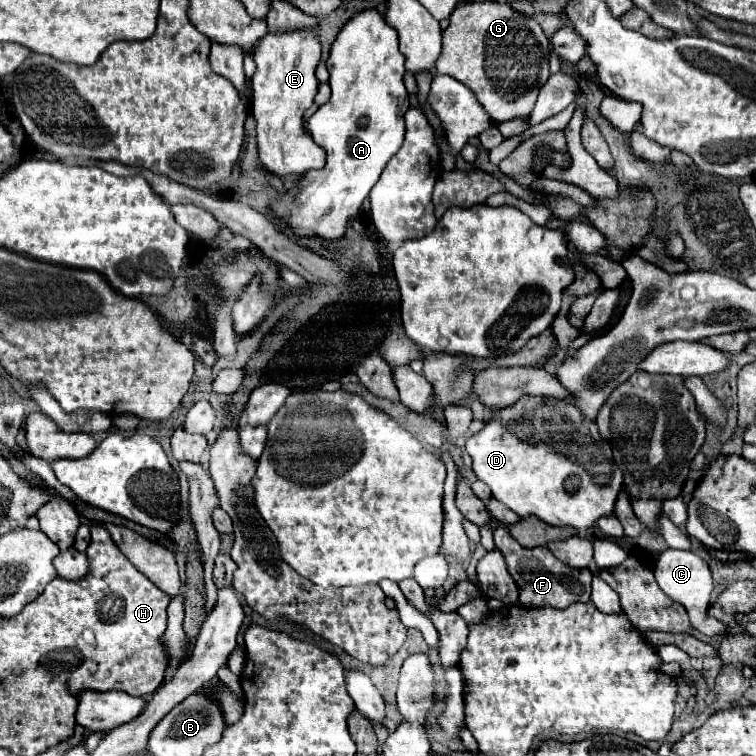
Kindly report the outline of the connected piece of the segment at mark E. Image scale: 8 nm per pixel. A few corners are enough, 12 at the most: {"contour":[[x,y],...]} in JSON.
{"contour":[[313,31],[267,33],[253,59],[259,161],[325,167],[305,129],[319,81]]}

